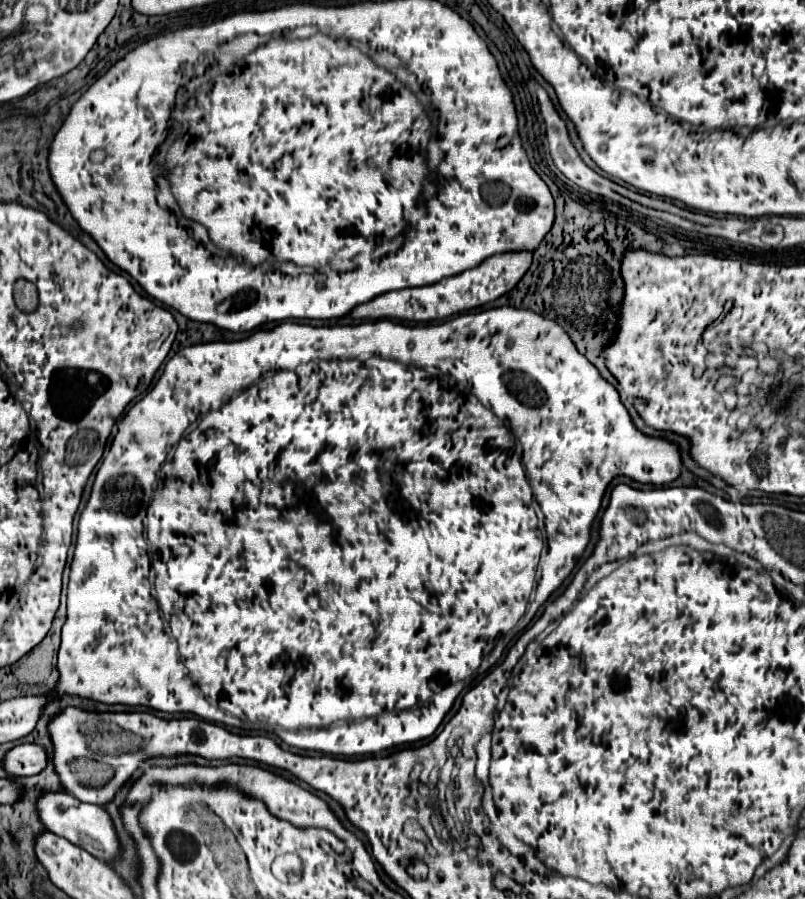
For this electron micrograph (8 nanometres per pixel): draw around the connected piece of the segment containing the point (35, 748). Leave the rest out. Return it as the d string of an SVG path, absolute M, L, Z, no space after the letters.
M21 744L7 752L5 770L9 776L35 776L47 766L47 750L39 744Z

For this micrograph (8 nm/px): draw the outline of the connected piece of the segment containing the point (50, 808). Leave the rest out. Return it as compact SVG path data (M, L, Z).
M49 792L49 794L43 794L39 798L37 810L39 810L41 822L53 834L67 838L71 844L87 850L89 854L93 854L99 860L113 862L113 860L121 858L121 842L119 842L119 836L115 832L113 818L109 816L109 812L103 806L85 804L85 802L81 802L75 796L65 794L65 792Z

